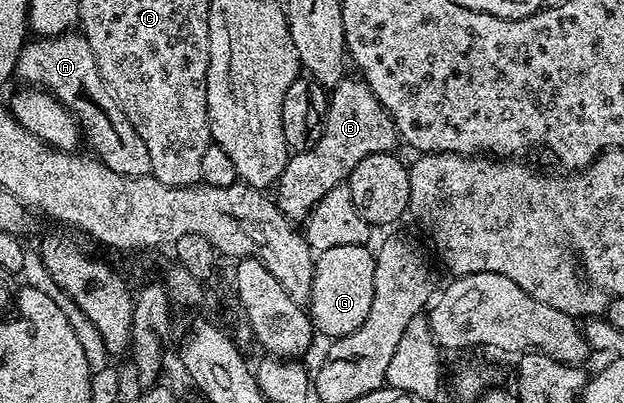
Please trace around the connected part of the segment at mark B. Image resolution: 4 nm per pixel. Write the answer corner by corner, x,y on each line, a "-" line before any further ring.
342,79
332,86
327,97
325,122
319,139
311,148
293,153
275,186
275,200
279,211
294,223
304,222
317,206
319,199
335,186
348,182
351,171
359,167
367,155
394,152
399,134
389,112
379,103
364,80

